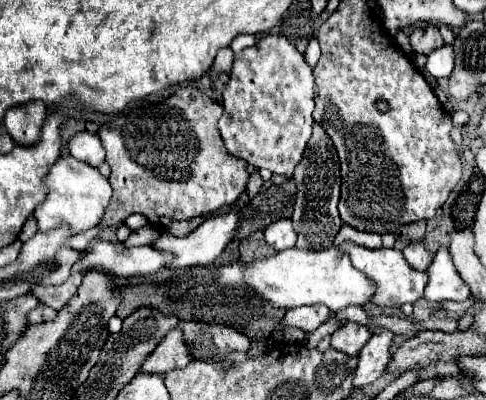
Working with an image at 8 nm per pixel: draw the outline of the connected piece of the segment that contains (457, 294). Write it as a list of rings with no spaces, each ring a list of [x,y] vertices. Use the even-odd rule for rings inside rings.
[[[440,248],[434,256],[434,264],[428,268],[428,284],[424,290],[424,298],[432,302],[440,302],[440,300],[462,302],[468,296],[470,296],[470,288],[456,272],[448,248]]]

